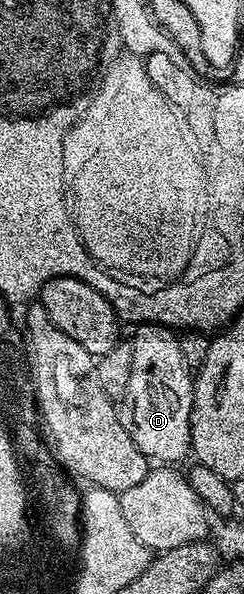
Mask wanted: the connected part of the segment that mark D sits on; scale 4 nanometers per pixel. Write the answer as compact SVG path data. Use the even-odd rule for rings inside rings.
M140 323L129 343L131 350L131 371L127 380L127 391L118 403L120 424L135 441L135 446L150 461L159 464L175 464L190 451L190 414L193 407L193 379L189 367L183 360L178 333L168 326L157 323Z

